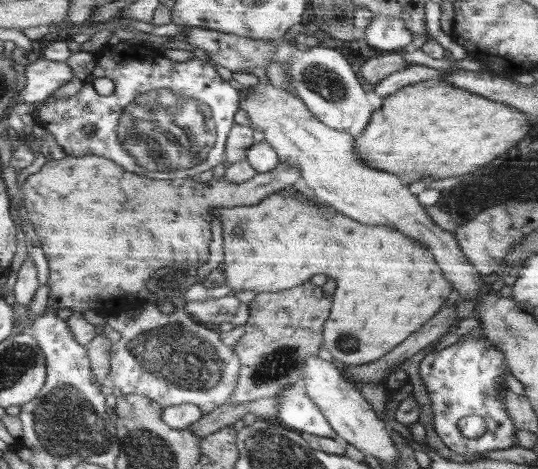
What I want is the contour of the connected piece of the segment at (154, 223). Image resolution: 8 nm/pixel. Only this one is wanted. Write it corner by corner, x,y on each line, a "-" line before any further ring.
102,156
71,157
60,161
46,162
42,169
25,180
21,188
25,194
25,206
29,220
44,247
50,263
51,287
50,306
55,309
66,308
75,312
69,317
69,327
79,343
88,346
97,337
93,327
83,316
94,311
109,317
111,313
143,309
156,301
156,294
149,287
159,269
175,264
191,264
203,267
211,259
213,243
213,210
239,208
262,203
273,193
293,187
301,182
298,168
286,163
237,184
225,177
206,184
196,180
151,179
132,173
119,165
119,162

